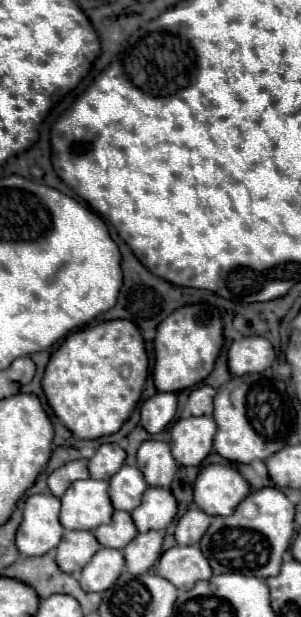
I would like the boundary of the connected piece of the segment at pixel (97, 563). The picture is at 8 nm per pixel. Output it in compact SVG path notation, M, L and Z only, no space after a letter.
M101 547L95 553L95 557L83 567L79 583L81 583L83 591L103 593L103 591L111 589L111 585L115 585L123 567L125 567L123 551Z

